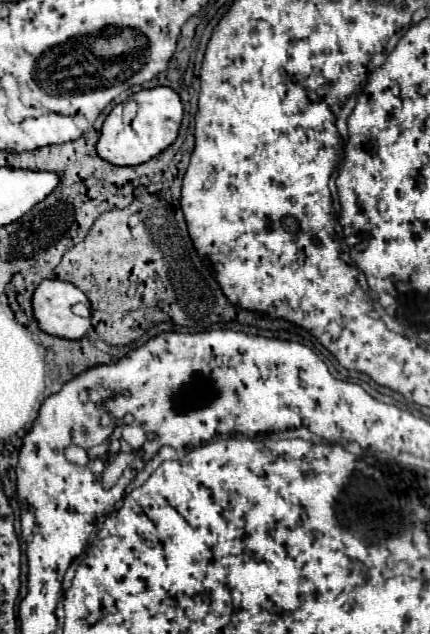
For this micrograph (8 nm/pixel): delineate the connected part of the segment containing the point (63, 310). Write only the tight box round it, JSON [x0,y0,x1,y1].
[32,278,90,340]

